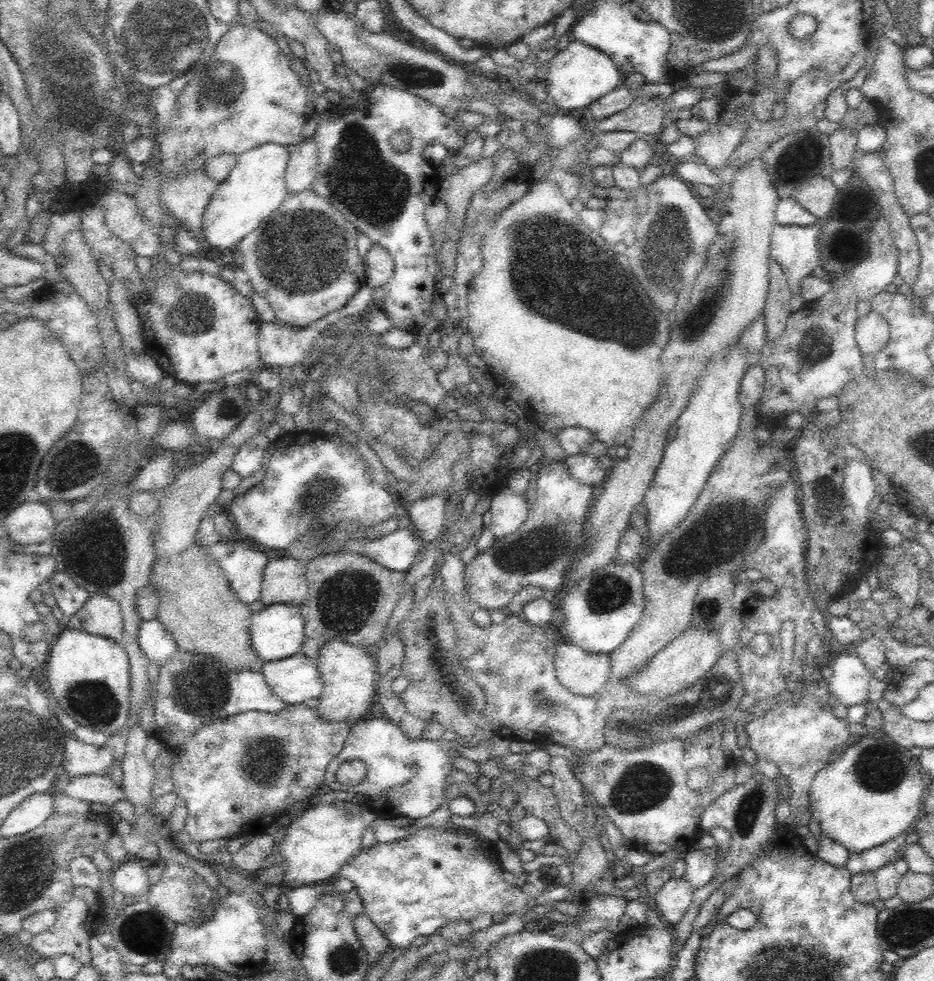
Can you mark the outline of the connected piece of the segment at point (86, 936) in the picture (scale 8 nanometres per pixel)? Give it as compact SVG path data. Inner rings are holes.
M80 886L73 891L73 896L62 904L58 910L54 924L47 927L44 932L32 936L31 946L38 951L43 958L54 958L63 954L70 954L77 958L83 965L91 964L91 950L89 942L94 934L93 926L100 920L100 913L103 910L101 893L90 888Z

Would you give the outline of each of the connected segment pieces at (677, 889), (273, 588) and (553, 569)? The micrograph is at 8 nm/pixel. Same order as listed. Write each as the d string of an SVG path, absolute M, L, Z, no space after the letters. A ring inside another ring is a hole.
M674 876L658 890L655 895L656 906L660 918L666 925L680 922L694 892L686 879Z
M290 558L270 559L263 570L260 602L300 606L308 594L306 562Z
M549 462L542 466L537 475L538 479L533 485L534 493L529 502L528 516L524 524L512 534L495 539L491 548L479 553L474 560L465 564L463 574L465 591L472 604L489 612L502 610L524 586L536 586L545 591L562 588L566 578L570 578L576 556L585 546L588 537L586 520L598 488L576 479L565 462Z

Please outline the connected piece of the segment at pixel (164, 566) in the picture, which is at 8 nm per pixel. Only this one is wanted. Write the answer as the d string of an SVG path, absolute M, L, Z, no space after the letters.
M195 542L180 554L157 557L151 568L149 583L155 586L159 598L156 619L174 639L178 649L212 655L226 663L228 668L261 671L265 661L252 650L249 639L252 613L248 604L236 598L224 569L212 558L208 549Z

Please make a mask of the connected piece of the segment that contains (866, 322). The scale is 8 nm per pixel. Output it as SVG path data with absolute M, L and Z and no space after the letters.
M871 311L856 322L855 342L865 358L870 362L873 356L883 350L889 340L890 326L886 318Z

